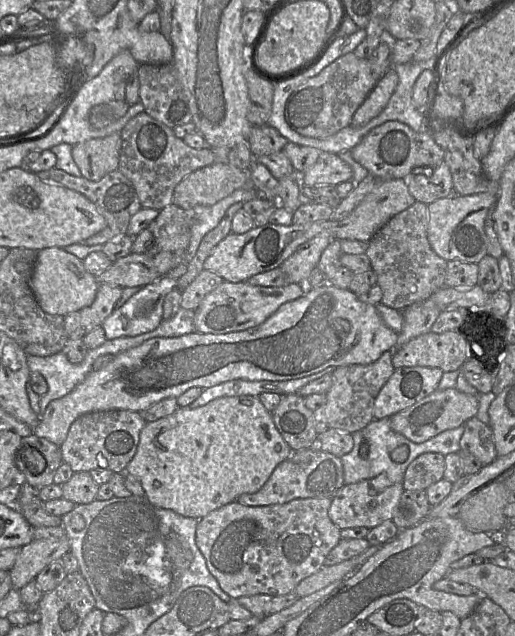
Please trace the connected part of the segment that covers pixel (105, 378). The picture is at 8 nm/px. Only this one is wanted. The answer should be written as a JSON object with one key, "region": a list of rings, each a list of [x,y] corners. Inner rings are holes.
{"region":[[[324,279],[319,286],[312,288],[309,292],[303,294],[298,299],[281,305],[274,314],[272,314],[264,323],[257,327],[226,334],[205,334],[195,331],[179,337],[154,337],[148,339],[135,348],[119,353],[114,357],[113,360],[102,366],[100,369],[92,370],[84,381],[77,385],[70,393],[59,399],[51,401],[45,412],[42,414],[42,416],[40,416],[39,423],[34,428],[33,433],[38,437],[46,438],[60,446],[67,438],[72,423],[78,417],[86,413],[109,410],[129,410],[142,412],[143,410],[146,410],[153,404],[156,404],[165,398],[178,398],[181,394],[192,387],[201,387],[206,389],[235,379],[243,379],[248,381],[288,381],[307,377],[312,374],[319,373],[327,368],[337,368],[348,365],[368,365],[377,361],[384,352],[389,350],[394,351],[396,349],[397,339],[398,334],[384,323],[375,305],[360,301],[358,296],[349,289],[338,288],[331,282]]]}

